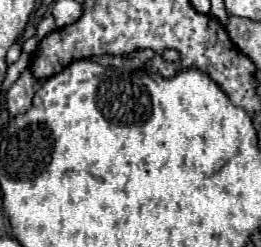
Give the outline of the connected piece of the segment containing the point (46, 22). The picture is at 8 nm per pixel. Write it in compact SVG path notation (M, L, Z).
M46 16L38 26L36 26L36 38L44 38L46 34L50 34L52 30L56 30L56 24L54 24L54 18L52 16Z

